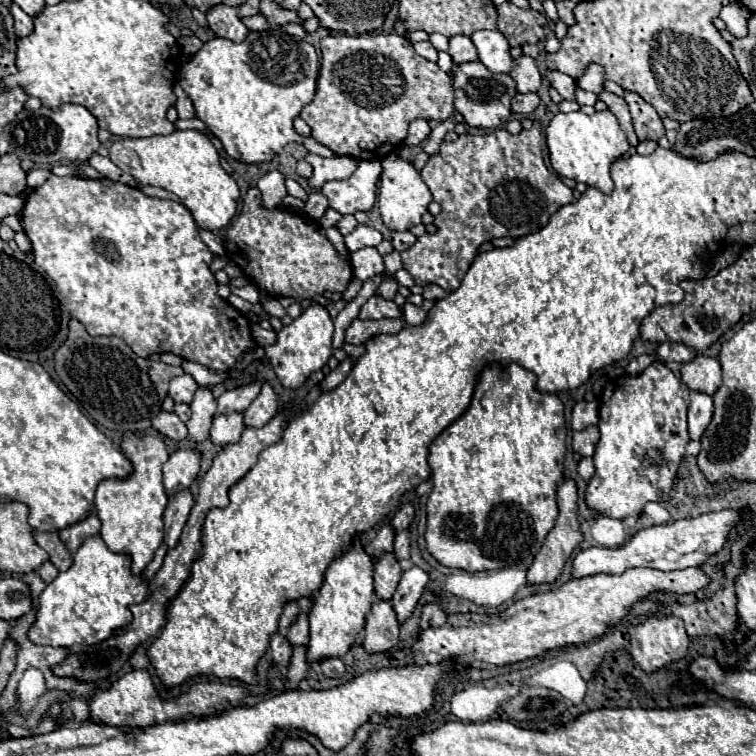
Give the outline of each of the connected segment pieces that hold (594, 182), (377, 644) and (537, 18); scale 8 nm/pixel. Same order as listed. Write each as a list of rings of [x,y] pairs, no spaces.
[[[605,109],[593,115],[581,111],[557,113],[547,127],[547,147],[551,157],[551,167],[561,175],[575,181],[583,181],[589,187],[597,187],[603,193],[613,191],[613,179],[609,175],[611,163],[629,151],[629,141],[617,121],[617,117]]]
[[[375,599],[367,615],[363,647],[369,653],[381,653],[393,649],[397,641],[399,641],[399,619],[391,601]]]
[[[507,1],[497,7],[497,13],[497,29],[507,35],[511,47],[523,43],[541,43],[551,33],[549,19],[545,13],[539,13],[535,9],[521,9]]]

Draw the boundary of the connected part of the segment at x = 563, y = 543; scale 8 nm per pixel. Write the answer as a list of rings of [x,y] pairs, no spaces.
[[[563,479],[563,483],[557,489],[557,503],[559,503],[559,517],[555,527],[545,537],[545,543],[541,551],[535,555],[533,565],[527,571],[527,583],[551,583],[559,577],[565,561],[573,553],[575,547],[583,543],[583,535],[579,531],[579,519],[577,519],[577,483],[573,479]]]

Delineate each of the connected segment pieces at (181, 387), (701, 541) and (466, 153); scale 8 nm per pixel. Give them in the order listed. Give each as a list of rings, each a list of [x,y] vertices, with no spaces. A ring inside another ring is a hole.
[[[181,375],[181,377],[171,379],[169,395],[173,397],[175,403],[191,403],[197,387],[199,385],[197,385],[197,381],[191,375]]]
[[[719,511],[719,513],[701,515],[697,519],[683,519],[683,521],[673,521],[665,525],[653,525],[653,527],[637,531],[621,547],[583,549],[573,559],[573,579],[583,579],[589,575],[599,575],[599,573],[621,575],[623,571],[631,567],[649,567],[659,571],[677,571],[677,569],[697,567],[703,561],[707,561],[709,555],[717,553],[725,545],[729,529],[739,523],[741,515],[743,515],[741,511]]]
[[[541,121],[529,131],[511,135],[507,129],[493,129],[485,135],[465,133],[457,141],[441,143],[439,153],[431,155],[421,169],[421,177],[431,189],[433,199],[441,205],[441,213],[433,225],[437,233],[421,235],[401,253],[403,269],[409,271],[417,285],[441,285],[455,291],[481,243],[495,237],[519,239],[543,229],[549,217],[573,201],[573,191],[561,177],[547,169],[541,151]]]

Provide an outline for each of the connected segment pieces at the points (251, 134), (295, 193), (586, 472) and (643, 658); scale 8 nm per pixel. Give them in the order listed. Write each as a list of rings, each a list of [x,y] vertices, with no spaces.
[[[267,29],[249,33],[241,43],[223,37],[209,39],[203,43],[199,53],[183,65],[177,83],[193,101],[197,117],[223,143],[223,149],[229,157],[243,163],[263,163],[271,161],[273,155],[279,153],[287,143],[301,141],[301,135],[289,131],[289,125],[301,113],[301,109],[313,101],[317,71],[319,57],[311,43],[297,39],[281,29]]]
[[[287,179],[287,181],[285,181],[285,187],[287,187],[287,193],[289,193],[291,197],[297,197],[297,199],[301,199],[301,201],[307,201],[309,193],[307,193],[307,191],[297,183],[297,181]]]
[[[583,457],[577,465],[577,471],[583,479],[589,481],[595,473],[594,463],[592,457]]]
[[[651,615],[647,621],[629,627],[629,643],[629,653],[641,669],[655,671],[685,657],[689,635],[683,629],[683,619]]]

